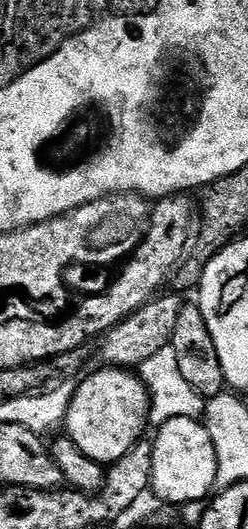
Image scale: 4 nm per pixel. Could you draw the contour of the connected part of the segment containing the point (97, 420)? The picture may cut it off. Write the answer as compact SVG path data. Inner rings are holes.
M127 369L95 371L74 390L65 420L66 438L72 439L93 461L104 465L115 463L127 450L140 442L143 426L149 423L147 387L138 374Z

